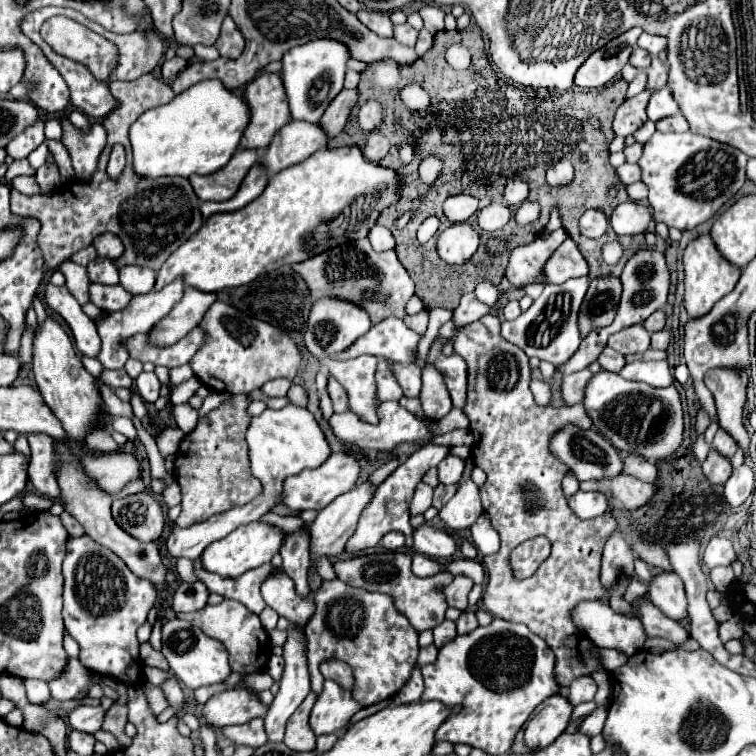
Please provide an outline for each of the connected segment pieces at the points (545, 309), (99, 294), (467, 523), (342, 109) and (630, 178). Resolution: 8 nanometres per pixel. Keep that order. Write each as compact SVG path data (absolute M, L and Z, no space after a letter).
M589 277L571 279L561 285L545 285L541 297L535 299L533 305L521 313L521 317L501 323L503 339L521 347L527 353L527 357L545 359L555 363L555 367L559 367L575 353L575 349L581 343L577 317L579 317L579 307L587 293L587 287L589 287Z
M91 283L89 293L91 293L91 301L99 309L109 309L109 311L125 309L127 303L131 301L131 293L125 291L121 285L97 285L97 283Z
M473 457L465 459L465 473L459 481L459 491L439 511L439 518L444 526L456 531L469 529L483 515L479 487L473 483L471 471L473 471Z
M343 89L333 99L329 109L325 111L325 117L321 117L321 121L319 121L329 137L335 137L343 131L345 123L349 121L351 109L357 105L357 97L359 97L359 89Z
M625 163L625 165L617 167L617 173L619 173L619 179L621 179L625 185L631 185L631 183L635 183L635 181L641 179L641 169L639 169L639 165Z

